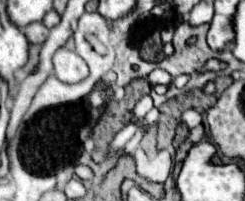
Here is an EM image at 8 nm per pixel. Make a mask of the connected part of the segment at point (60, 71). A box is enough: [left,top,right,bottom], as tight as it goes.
[54,47,88,83]

